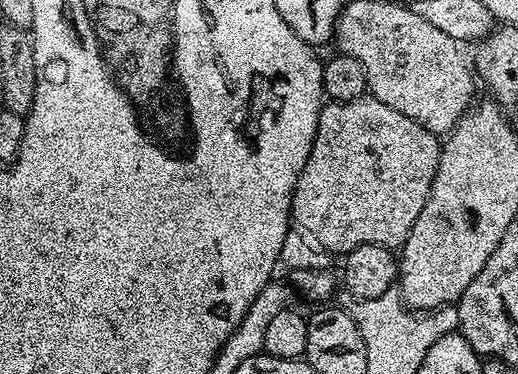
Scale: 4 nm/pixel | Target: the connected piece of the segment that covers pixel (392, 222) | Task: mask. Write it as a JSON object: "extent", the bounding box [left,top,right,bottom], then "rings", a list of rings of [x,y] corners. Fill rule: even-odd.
{"extent":[291,93,441,253],"rings":[[[368,93],[361,95],[357,99],[326,102],[319,113],[319,125],[315,129],[315,141],[311,145],[311,153],[307,157],[307,165],[303,165],[303,173],[299,173],[297,184],[295,185],[291,212],[292,222],[296,226],[298,223],[299,226],[297,227],[318,248],[324,249],[329,253],[335,253],[335,251],[348,253],[359,249],[359,245],[379,245],[390,249],[400,249],[411,233],[411,225],[415,225],[415,217],[419,217],[419,213],[423,210],[423,205],[427,201],[429,190],[435,181],[435,173],[439,169],[440,156],[441,143],[438,136],[433,135],[427,129],[423,129],[423,125],[411,121],[411,117],[403,117],[403,113],[399,113],[399,109],[391,109],[391,105],[383,105],[383,101],[373,98]]]}

